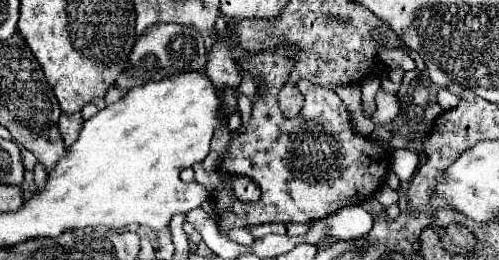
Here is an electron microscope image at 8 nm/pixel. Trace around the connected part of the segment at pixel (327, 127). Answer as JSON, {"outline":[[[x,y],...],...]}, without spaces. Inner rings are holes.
{"outline":[[[278,48],[274,52],[258,52],[248,58],[238,60],[242,68],[246,68],[256,82],[260,78],[266,82],[266,96],[264,98],[254,98],[252,102],[252,118],[246,126],[240,126],[234,132],[234,138],[230,142],[228,154],[224,156],[220,170],[226,174],[250,176],[262,190],[262,196],[256,204],[247,204],[234,198],[230,186],[221,184],[217,187],[220,191],[212,196],[214,211],[218,215],[220,230],[231,228],[245,228],[248,224],[264,224],[264,222],[314,222],[320,218],[326,218],[328,214],[334,214],[336,210],[352,204],[362,204],[368,196],[372,196],[380,186],[382,180],[388,172],[390,164],[390,154],[378,148],[374,142],[370,142],[364,136],[356,136],[350,124],[348,110],[344,102],[338,98],[334,90],[320,88],[316,84],[310,84],[308,80],[298,80],[298,88],[304,96],[304,108],[302,114],[294,120],[288,120],[282,116],[282,110],[278,108],[278,92],[286,84],[288,74],[292,70],[292,60],[290,60],[292,48]]]}

